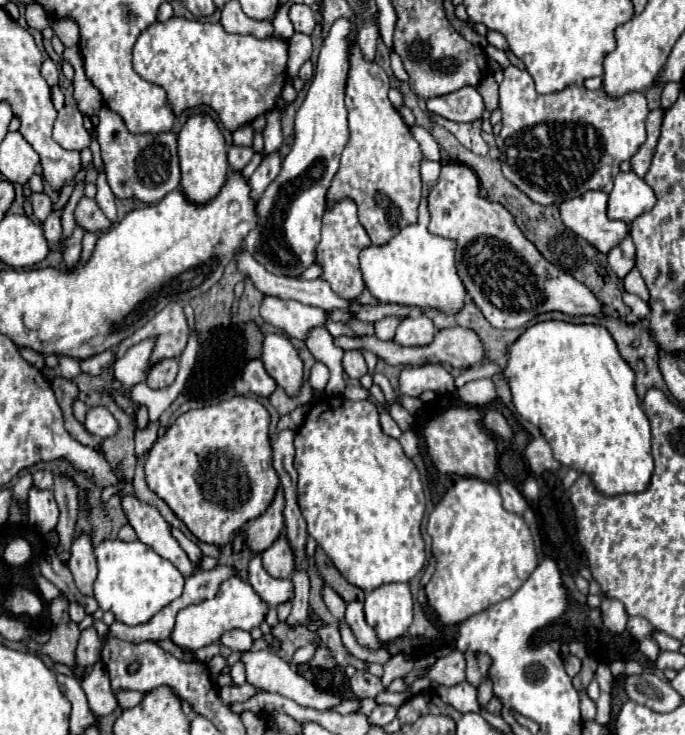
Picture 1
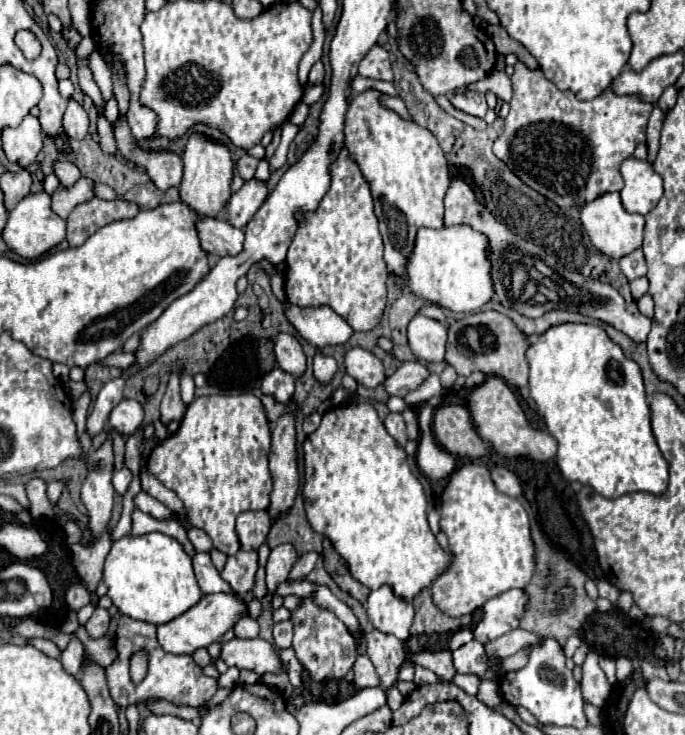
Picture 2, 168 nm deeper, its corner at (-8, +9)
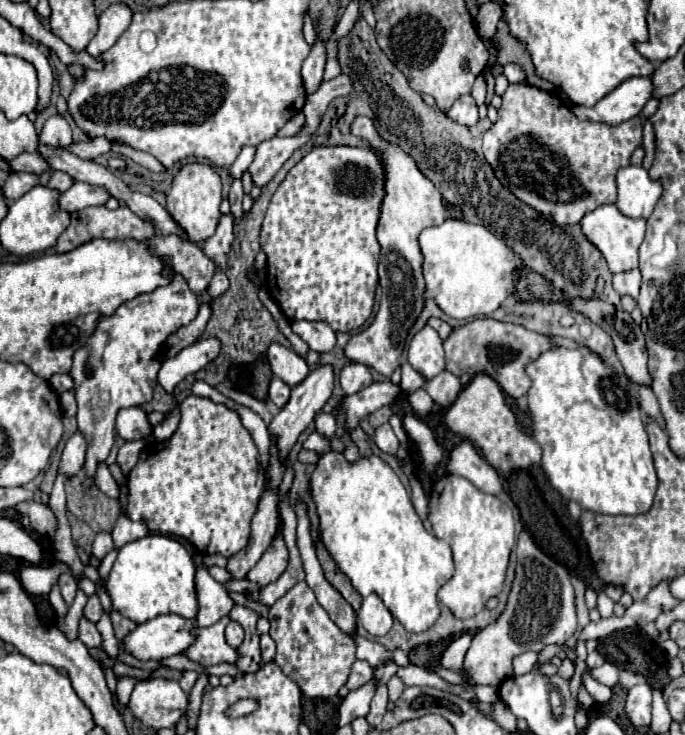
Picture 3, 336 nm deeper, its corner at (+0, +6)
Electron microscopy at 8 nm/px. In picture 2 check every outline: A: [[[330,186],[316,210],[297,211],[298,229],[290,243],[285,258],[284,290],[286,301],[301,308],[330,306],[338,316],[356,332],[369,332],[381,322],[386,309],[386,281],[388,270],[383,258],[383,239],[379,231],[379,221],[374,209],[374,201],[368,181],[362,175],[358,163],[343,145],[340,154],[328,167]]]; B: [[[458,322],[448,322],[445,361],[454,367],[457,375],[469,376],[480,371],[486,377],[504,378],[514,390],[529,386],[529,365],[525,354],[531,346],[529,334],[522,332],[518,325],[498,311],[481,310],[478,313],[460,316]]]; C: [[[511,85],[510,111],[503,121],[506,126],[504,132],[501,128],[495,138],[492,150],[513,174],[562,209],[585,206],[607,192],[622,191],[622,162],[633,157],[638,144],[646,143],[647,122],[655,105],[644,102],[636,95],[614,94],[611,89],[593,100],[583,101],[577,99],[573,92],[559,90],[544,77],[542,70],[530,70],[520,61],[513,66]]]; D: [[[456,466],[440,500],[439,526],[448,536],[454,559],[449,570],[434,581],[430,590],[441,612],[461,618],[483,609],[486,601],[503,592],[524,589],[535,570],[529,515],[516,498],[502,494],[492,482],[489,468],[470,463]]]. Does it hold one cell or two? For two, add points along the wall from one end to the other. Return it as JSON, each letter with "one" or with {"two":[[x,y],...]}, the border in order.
{"A":"one","B":"one","C":"one","D":"one"}

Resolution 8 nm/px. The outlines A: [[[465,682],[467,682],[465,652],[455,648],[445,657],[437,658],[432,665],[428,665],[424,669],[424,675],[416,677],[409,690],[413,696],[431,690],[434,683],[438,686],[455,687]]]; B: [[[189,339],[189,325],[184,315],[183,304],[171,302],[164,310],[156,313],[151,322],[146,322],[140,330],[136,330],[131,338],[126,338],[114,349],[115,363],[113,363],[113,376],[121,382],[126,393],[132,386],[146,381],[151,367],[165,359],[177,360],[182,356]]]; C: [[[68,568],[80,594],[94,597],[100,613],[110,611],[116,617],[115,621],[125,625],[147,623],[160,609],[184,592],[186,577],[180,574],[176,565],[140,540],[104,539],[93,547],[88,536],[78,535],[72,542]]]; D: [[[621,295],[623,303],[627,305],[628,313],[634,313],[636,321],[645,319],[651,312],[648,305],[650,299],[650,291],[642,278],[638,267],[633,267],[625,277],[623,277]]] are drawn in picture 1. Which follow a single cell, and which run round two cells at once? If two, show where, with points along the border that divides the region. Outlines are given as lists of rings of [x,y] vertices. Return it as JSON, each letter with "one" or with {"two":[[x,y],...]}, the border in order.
{"A":"one","B":{"two":[[115,360],[135,342],[150,338],[153,341],[149,358],[151,366]]},"C":{"two":[[93,547],[92,552],[97,568],[93,582],[93,596]]},"D":{"two":[[622,289],[624,288],[637,294],[647,302]]}}

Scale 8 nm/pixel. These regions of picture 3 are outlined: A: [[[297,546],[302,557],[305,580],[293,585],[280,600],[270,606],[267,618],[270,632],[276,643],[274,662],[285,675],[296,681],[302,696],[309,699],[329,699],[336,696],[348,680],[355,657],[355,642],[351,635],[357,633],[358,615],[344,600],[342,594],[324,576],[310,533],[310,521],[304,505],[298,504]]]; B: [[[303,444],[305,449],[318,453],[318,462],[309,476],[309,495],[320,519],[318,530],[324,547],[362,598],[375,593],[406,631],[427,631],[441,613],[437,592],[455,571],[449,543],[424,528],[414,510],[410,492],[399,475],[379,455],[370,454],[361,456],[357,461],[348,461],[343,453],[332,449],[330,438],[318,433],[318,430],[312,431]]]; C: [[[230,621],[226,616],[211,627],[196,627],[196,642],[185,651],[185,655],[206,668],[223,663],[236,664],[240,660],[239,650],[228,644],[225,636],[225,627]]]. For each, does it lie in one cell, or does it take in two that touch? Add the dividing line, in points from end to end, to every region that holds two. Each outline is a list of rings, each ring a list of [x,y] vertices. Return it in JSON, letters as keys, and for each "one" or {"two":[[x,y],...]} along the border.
{"A":{"two":[[305,579],[307,586],[314,593],[319,605],[350,635]]},"B":"one","C":"one"}

